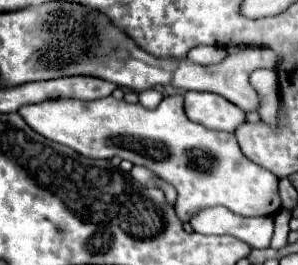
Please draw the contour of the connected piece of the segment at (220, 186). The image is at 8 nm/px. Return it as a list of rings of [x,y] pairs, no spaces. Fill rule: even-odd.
[[[173,95],[165,97],[157,109],[145,109],[143,105],[127,103],[127,101],[117,101],[115,97],[103,97],[97,101],[75,101],[75,99],[51,99],[43,101],[37,105],[27,105],[19,109],[21,117],[27,121],[27,125],[37,131],[39,135],[67,145],[81,153],[83,157],[91,159],[129,159],[133,165],[143,165],[151,169],[155,175],[161,179],[169,181],[177,189],[177,215],[183,223],[189,223],[189,219],[201,211],[201,207],[227,207],[235,215],[243,217],[255,217],[255,215],[275,215],[281,209],[281,197],[279,197],[279,179],[259,167],[257,163],[249,161],[239,145],[233,133],[225,131],[213,131],[207,129],[199,123],[193,123],[183,109],[183,95]]]

